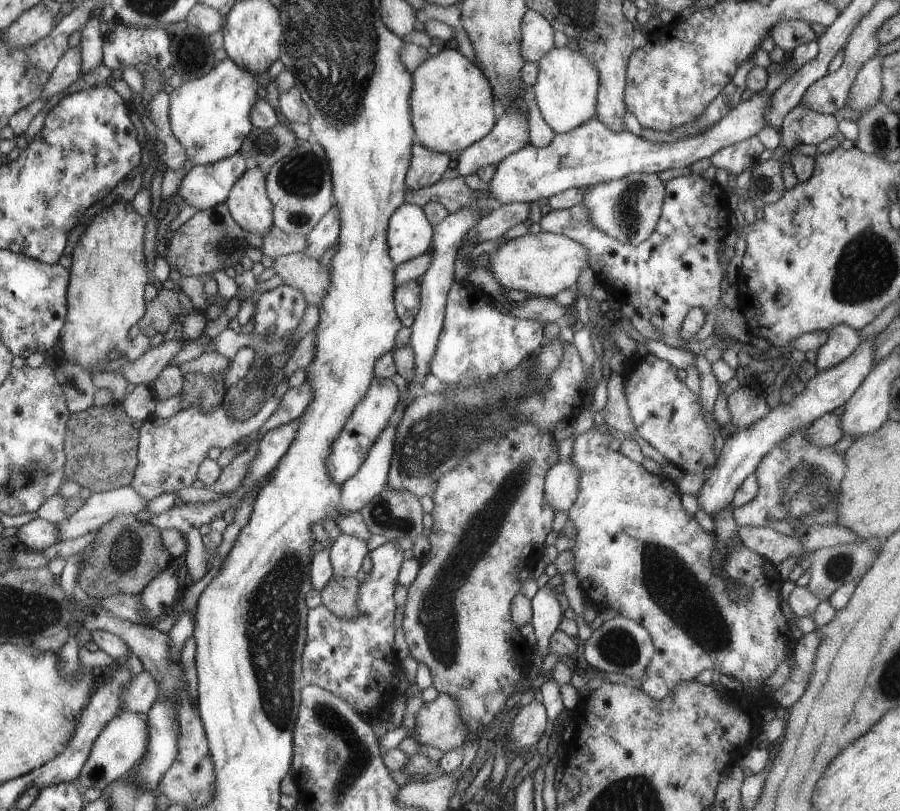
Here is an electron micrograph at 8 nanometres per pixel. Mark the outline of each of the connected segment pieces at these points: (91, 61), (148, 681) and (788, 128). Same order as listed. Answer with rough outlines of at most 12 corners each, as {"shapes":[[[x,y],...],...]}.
{"shapes":[[[103,8],[83,30],[83,75],[105,64]],[[143,671],[123,695],[123,711],[146,716],[157,702],[157,678]],[[801,103],[780,126],[780,144],[790,152],[818,145],[839,129],[838,115]]]}

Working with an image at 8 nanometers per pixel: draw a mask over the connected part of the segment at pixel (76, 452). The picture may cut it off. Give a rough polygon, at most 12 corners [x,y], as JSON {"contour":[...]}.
{"contour":[[120,401],[73,413],[68,481],[127,487],[138,430]]}

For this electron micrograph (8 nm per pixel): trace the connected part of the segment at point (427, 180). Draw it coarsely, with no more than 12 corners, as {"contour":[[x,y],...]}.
{"contour":[[413,145],[407,190],[452,175],[455,156]]}

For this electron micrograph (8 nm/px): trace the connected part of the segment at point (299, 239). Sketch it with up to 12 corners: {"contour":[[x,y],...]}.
{"contour":[[276,226],[260,238],[272,259],[304,251],[306,235],[286,234]]}

